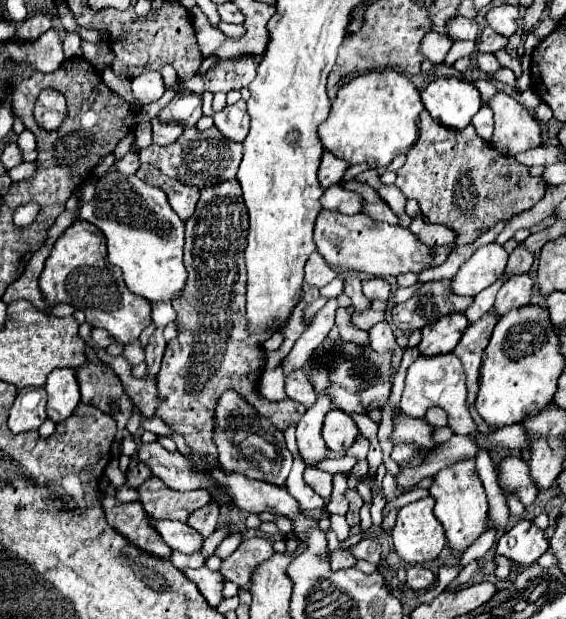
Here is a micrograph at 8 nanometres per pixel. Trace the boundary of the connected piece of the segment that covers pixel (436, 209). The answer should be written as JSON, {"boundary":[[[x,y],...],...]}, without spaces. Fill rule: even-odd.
{"boundary":[[[427,110],[421,112],[419,120],[419,138],[409,148],[405,166],[397,172],[395,186],[407,198],[419,202],[429,222],[457,230],[459,244],[473,242],[483,226],[493,226],[499,220],[521,214],[543,198],[547,186],[541,176],[531,176],[529,166],[493,150],[475,132],[473,124],[465,130],[449,130],[435,122]]]}

